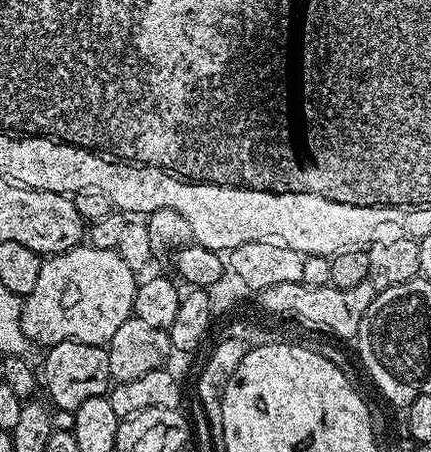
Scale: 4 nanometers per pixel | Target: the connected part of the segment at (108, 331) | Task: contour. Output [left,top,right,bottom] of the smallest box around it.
[20,244,138,348]

